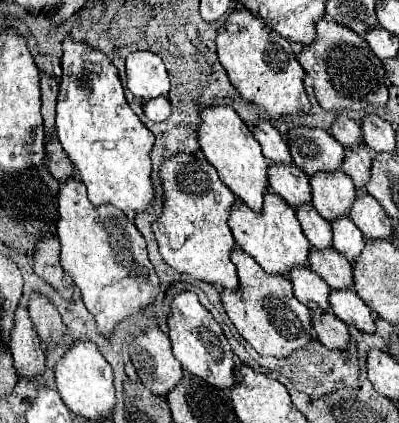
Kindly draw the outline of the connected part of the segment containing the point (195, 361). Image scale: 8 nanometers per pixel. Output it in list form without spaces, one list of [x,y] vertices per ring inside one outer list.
[[[179,292],[171,304],[171,318],[169,318],[169,338],[173,346],[175,358],[181,362],[183,370],[207,380],[215,388],[233,388],[233,368],[235,368],[235,352],[225,338],[221,326],[213,318],[213,314],[199,304],[195,292]]]

